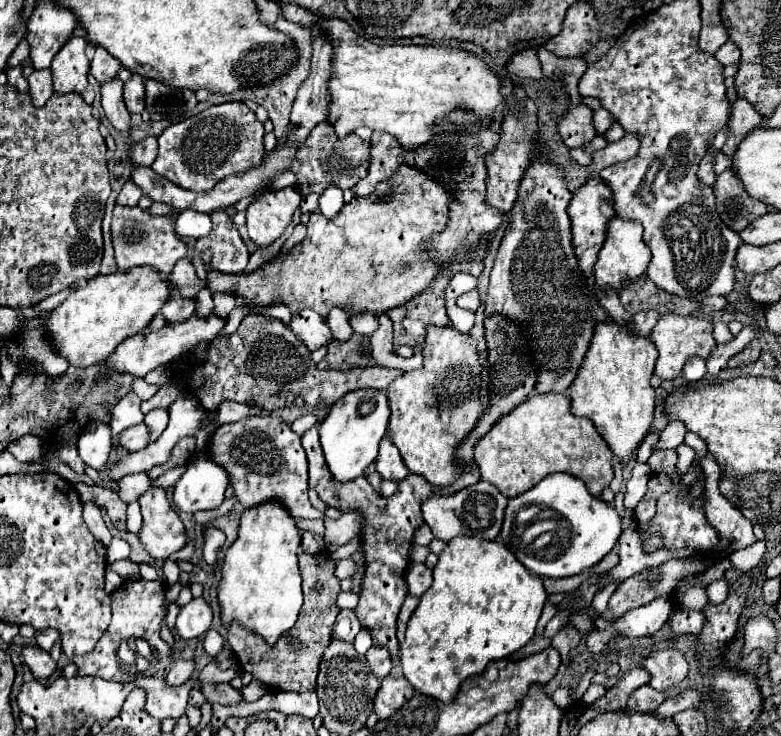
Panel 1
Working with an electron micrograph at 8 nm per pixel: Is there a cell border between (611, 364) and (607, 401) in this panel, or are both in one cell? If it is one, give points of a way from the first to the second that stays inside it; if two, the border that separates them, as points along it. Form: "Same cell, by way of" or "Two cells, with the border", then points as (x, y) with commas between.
Same cell, by way of (595, 383)

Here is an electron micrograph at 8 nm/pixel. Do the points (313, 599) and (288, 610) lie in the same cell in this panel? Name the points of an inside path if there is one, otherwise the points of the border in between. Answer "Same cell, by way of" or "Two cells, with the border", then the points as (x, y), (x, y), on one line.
Two cells, with the border (271, 646), (275, 646), (275, 643), (279, 641), (279, 637), (287, 633), (288, 630), (291, 630), (298, 621), (303, 604), (302, 573), (299, 563)

